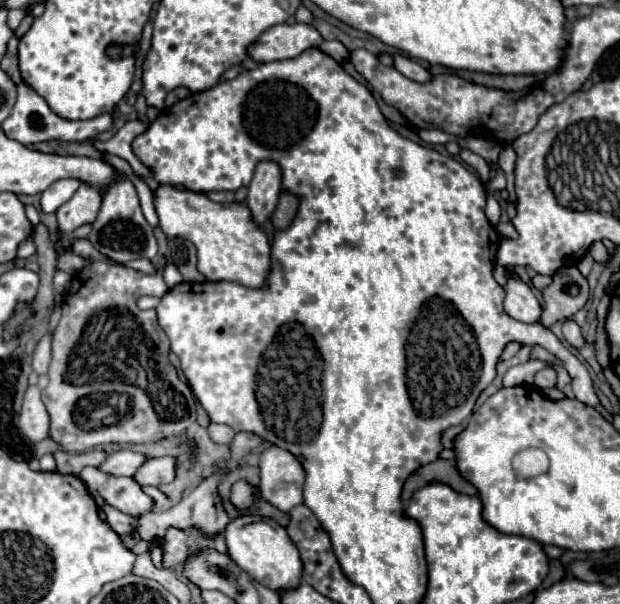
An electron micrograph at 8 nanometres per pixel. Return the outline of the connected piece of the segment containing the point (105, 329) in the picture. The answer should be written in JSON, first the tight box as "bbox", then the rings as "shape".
{"bbox":[41,239,197,453],"shape":[[[87,239],[77,241],[71,251],[89,257],[91,265],[73,275],[71,289],[65,293],[61,307],[63,315],[53,335],[49,385],[41,391],[41,399],[51,417],[49,437],[67,453],[81,453],[105,443],[153,443],[185,431],[197,419],[195,397],[189,385],[177,377],[175,367],[167,359],[169,339],[159,327],[155,311],[139,311],[135,307],[135,301],[141,295],[163,297],[169,291],[161,273],[145,275],[135,269],[115,267],[107,261],[107,257],[101,257],[101,253],[97,253]]]}

